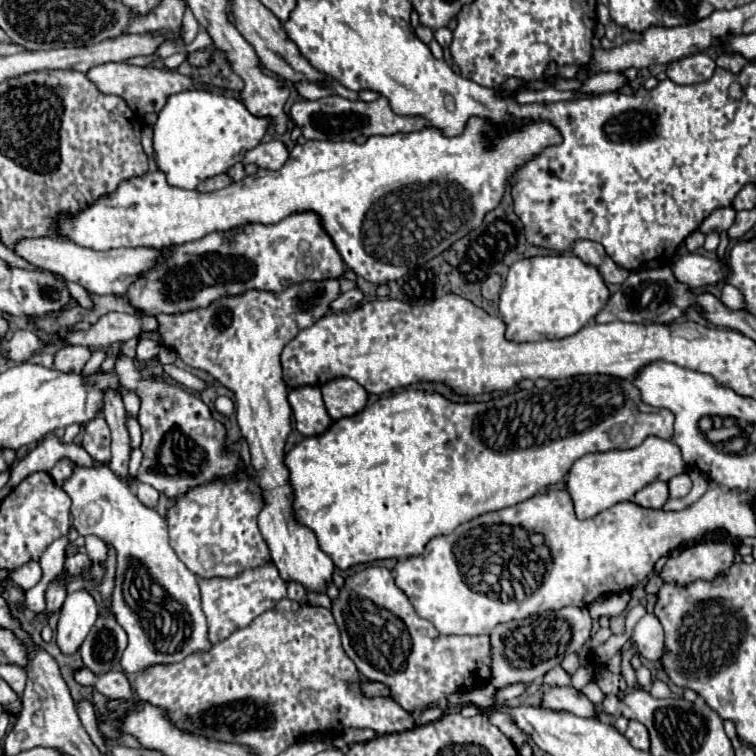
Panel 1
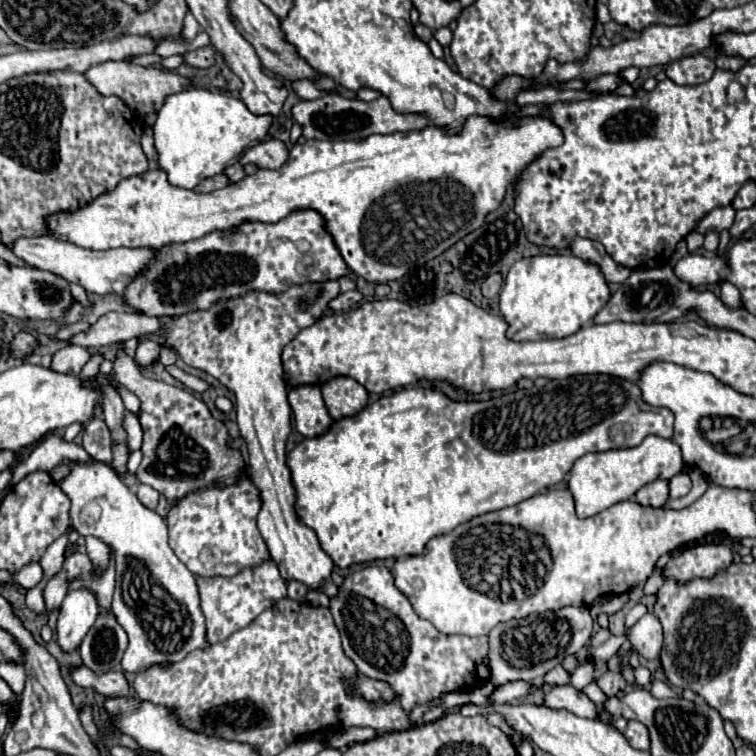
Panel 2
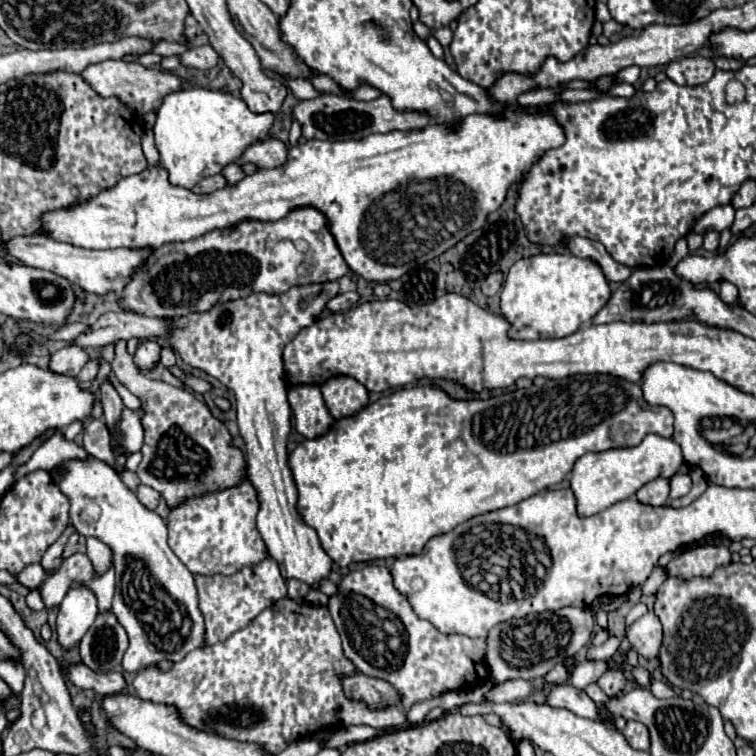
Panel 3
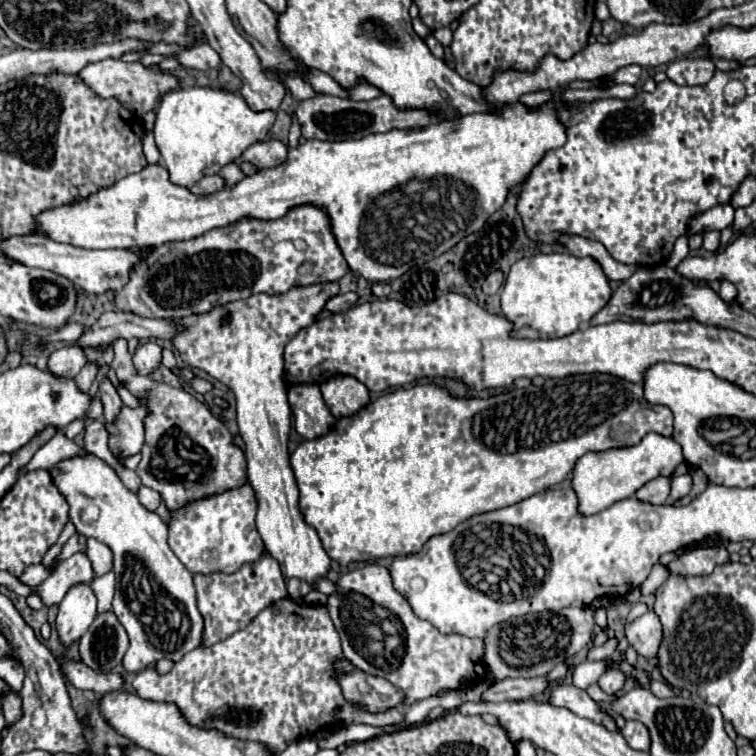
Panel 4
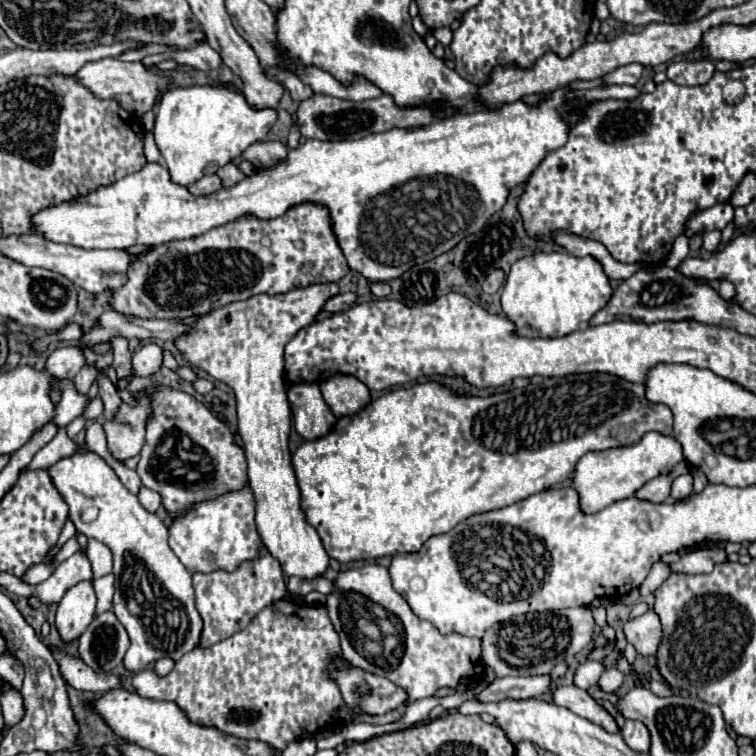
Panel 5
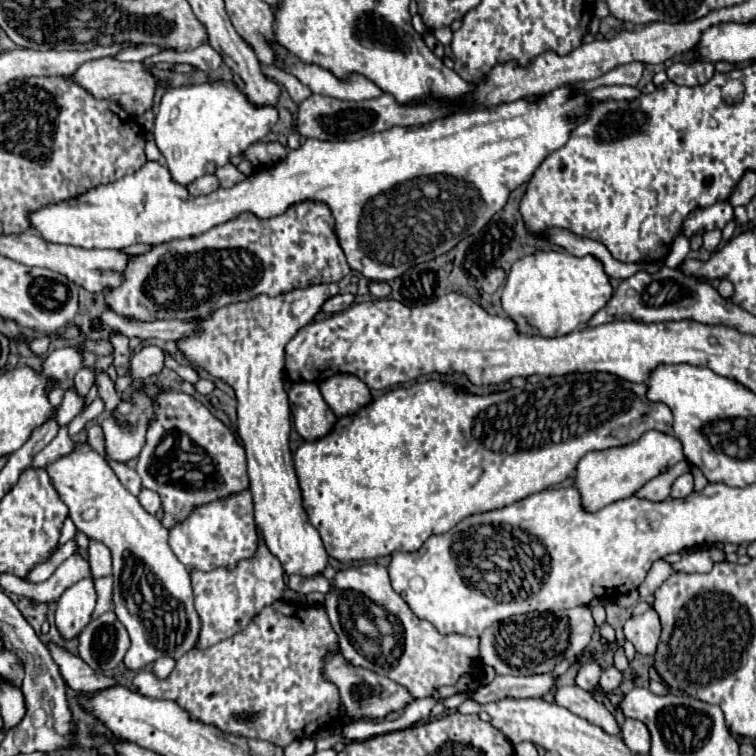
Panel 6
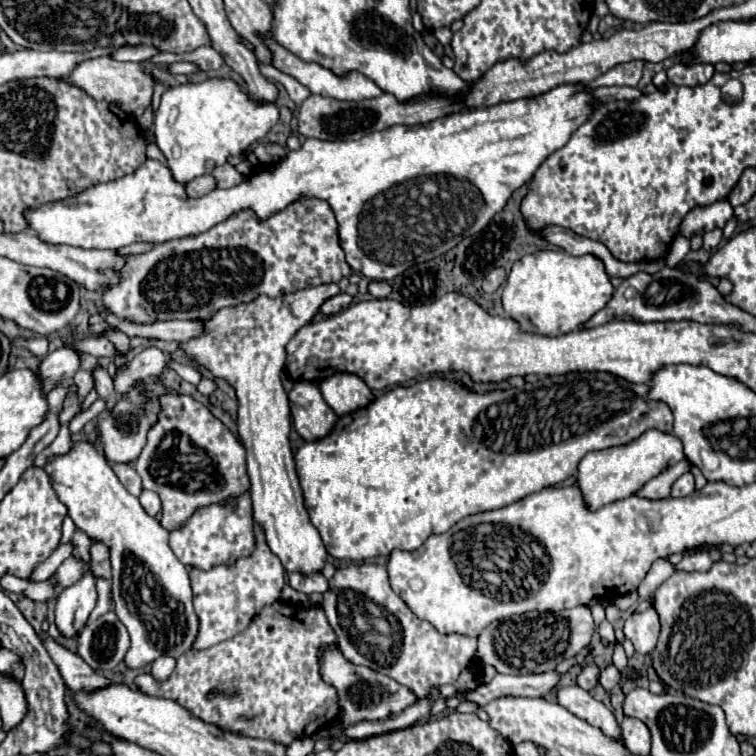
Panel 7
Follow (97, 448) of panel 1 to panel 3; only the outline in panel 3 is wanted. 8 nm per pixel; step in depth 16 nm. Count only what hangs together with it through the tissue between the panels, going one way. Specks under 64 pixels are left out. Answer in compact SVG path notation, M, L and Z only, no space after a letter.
M92 418L84 428L84 450L112 466L112 448L110 448L110 432L104 420Z

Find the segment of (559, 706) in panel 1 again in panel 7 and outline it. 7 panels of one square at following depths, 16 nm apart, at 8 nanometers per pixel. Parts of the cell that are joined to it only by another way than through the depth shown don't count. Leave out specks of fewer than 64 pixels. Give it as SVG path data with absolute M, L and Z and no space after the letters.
M562 686L556 692L556 700L560 706L568 708L572 714L580 716L582 720L590 722L592 726L600 728L606 736L620 738L620 726L614 718L614 714L598 700L590 696L590 692L578 688L578 686Z

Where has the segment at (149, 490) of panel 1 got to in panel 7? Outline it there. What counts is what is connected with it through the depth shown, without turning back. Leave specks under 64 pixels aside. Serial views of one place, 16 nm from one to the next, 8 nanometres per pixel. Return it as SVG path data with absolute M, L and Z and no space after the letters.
M142 490L142 494L140 494L140 504L144 506L144 510L146 510L150 516L156 516L158 510L160 510L160 496L156 496L156 492L152 492L152 490Z

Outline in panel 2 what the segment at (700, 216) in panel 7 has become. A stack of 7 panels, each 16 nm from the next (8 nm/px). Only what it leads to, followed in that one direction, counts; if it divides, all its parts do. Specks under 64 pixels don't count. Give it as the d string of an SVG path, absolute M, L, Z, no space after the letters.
M732 206L716 208L706 218L702 218L702 222L696 226L696 232L702 232L702 234L722 232L722 230L728 230L732 226L732 222L734 222L734 208Z

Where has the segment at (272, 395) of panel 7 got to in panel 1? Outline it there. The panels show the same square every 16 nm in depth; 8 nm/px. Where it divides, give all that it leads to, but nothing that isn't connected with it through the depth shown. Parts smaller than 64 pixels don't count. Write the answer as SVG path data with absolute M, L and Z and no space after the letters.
M306 280L292 284L282 292L246 290L236 296L222 296L208 308L154 316L158 320L156 334L164 346L172 348L184 364L206 370L236 394L238 424L250 444L254 474L266 500L264 510L258 514L260 532L270 548L280 578L284 582L298 582L306 592L314 594L326 594L326 588L332 582L334 564L320 550L314 532L300 526L292 516L292 490L284 466L284 442L290 434L292 408L288 402L288 386L282 380L280 352L296 332L326 316L330 304L338 296L338 280Z

